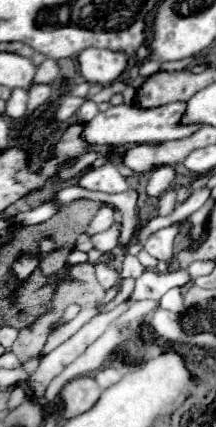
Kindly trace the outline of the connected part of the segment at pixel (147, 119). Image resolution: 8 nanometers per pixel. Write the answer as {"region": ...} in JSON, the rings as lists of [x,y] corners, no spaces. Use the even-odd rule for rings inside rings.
{"region":[[[168,103],[160,105],[156,109],[144,109],[140,105],[116,105],[110,107],[108,111],[98,113],[92,121],[84,123],[84,129],[80,137],[92,145],[92,147],[102,147],[102,145],[138,145],[138,143],[164,143],[172,139],[184,139],[192,135],[200,125],[180,125],[180,117],[186,111],[186,103]]]}

